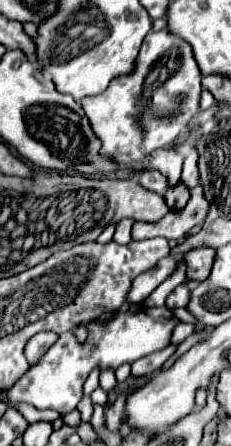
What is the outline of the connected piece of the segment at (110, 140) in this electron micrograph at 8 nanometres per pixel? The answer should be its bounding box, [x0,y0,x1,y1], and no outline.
[81,29,201,165]

